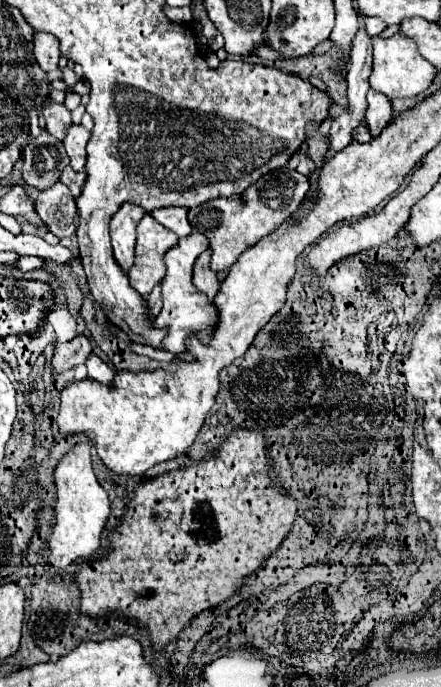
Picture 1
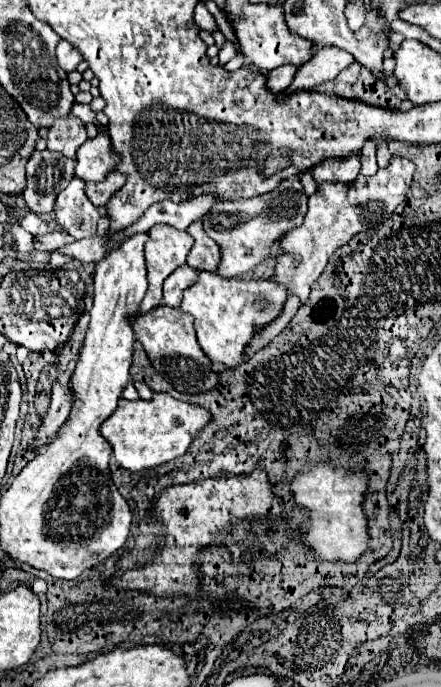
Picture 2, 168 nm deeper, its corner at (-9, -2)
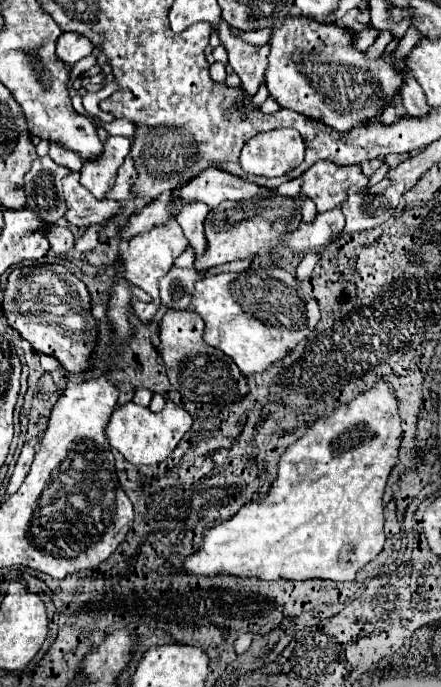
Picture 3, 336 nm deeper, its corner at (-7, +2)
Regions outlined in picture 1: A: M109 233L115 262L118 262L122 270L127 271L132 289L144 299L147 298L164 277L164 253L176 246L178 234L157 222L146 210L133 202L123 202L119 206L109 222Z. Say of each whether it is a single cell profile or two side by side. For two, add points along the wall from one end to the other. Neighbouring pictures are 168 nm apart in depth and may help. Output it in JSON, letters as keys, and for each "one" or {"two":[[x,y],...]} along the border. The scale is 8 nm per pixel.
{"A":{"two":[[146,214],[136,224],[133,262],[127,271]]}}

